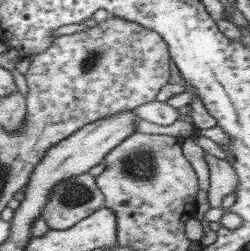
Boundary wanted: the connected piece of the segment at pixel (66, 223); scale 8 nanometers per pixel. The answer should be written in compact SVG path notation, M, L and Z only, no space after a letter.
M82 173L60 181L52 187L48 195L48 203L42 209L42 218L50 229L64 230L72 228L76 223L88 218L104 204L104 195L95 183L95 177L89 173Z

